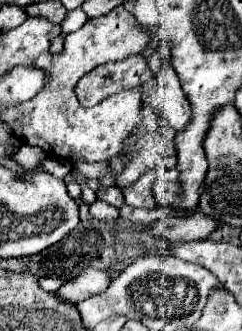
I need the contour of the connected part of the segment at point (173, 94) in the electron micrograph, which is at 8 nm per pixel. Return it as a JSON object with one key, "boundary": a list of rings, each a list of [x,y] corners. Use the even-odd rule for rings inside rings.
{"boundary":[[[165,63],[157,75],[157,97],[159,109],[173,131],[183,131],[191,121],[191,103],[185,97],[171,63]]]}

